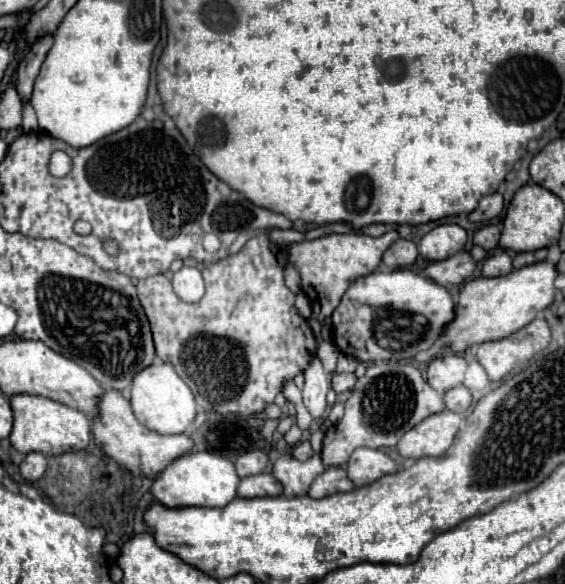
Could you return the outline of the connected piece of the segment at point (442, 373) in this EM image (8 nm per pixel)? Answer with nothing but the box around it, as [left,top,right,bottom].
[428,355,466,393]

